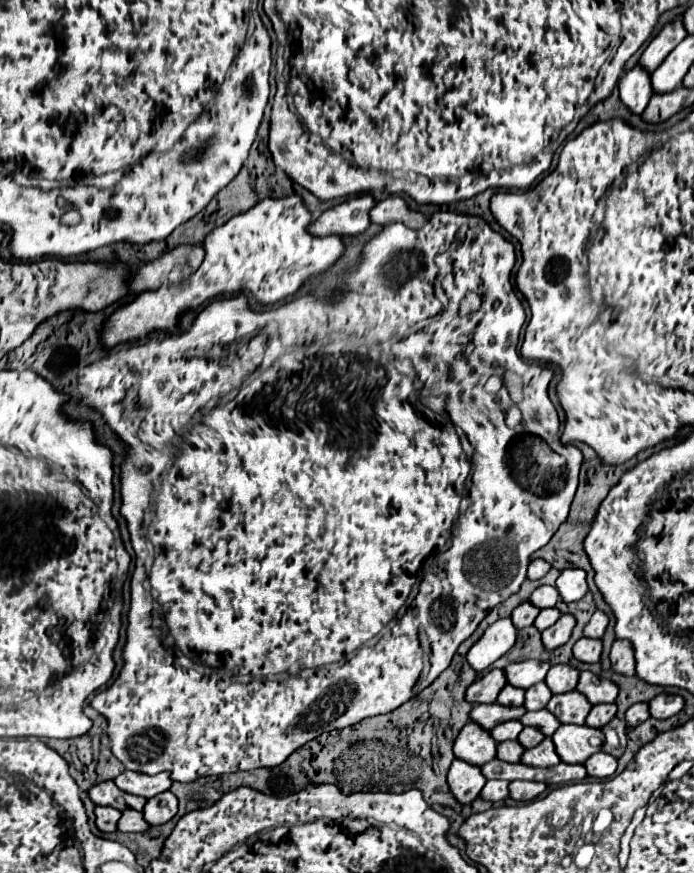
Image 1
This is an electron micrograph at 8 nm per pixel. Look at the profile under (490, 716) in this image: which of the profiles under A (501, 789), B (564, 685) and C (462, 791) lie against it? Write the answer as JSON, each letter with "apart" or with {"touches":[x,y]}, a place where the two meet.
{"A":"apart","B":"apart","C":"apart"}

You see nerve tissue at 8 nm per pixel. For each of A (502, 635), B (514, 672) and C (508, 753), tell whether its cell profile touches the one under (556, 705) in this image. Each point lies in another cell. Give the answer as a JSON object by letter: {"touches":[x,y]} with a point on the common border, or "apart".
{"A":"apart","B":"apart","C":"apart"}

